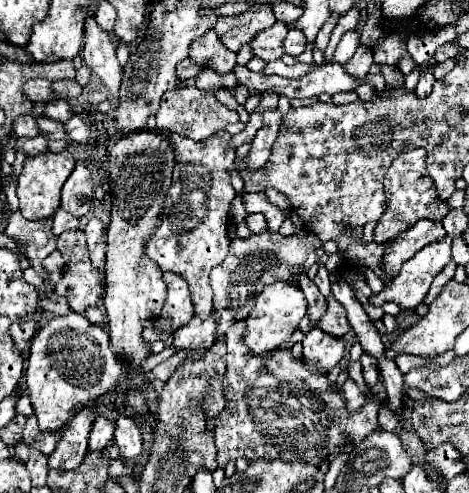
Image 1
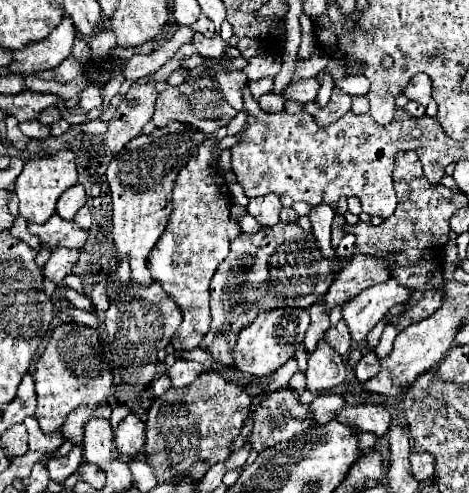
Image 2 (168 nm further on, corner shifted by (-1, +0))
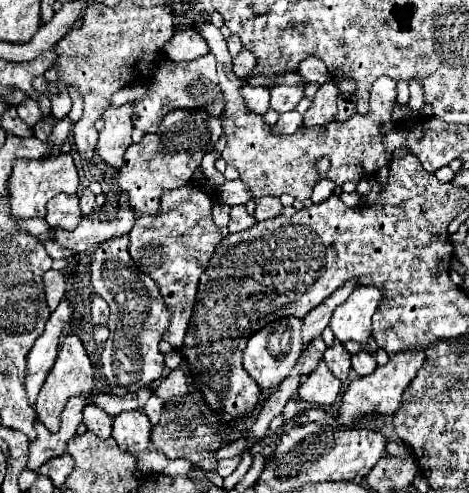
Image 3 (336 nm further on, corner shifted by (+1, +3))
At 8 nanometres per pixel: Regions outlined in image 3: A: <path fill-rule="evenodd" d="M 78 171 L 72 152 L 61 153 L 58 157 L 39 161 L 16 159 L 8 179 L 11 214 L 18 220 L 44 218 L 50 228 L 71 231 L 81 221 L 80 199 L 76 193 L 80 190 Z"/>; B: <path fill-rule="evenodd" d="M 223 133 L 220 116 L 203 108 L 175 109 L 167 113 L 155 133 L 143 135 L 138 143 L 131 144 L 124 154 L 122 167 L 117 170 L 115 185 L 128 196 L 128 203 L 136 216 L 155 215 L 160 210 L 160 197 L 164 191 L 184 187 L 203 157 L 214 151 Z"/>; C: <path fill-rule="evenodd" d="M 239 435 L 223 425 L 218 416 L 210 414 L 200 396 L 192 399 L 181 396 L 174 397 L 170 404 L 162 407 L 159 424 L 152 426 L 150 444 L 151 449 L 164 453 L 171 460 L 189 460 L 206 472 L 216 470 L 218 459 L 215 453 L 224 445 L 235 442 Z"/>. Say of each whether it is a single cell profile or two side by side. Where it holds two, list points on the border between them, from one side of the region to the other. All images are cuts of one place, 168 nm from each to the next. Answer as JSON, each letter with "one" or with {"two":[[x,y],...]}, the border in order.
{"A":{"two":[[75,194],[59,192],[46,204],[44,217]]},"B":"one","C":"one"}

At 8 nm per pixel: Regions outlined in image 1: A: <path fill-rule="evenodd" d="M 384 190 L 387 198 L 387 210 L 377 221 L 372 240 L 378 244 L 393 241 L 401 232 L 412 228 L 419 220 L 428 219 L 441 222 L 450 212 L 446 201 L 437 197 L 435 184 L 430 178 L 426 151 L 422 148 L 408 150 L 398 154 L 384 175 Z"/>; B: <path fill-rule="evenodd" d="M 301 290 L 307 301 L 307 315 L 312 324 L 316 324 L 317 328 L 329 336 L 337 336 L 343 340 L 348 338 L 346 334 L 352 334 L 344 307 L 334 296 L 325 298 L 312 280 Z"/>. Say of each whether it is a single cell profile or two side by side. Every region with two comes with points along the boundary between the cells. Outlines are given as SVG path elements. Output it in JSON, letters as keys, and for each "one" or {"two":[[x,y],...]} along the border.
{"A":"one","B":{"two":[[327,298],[325,300],[326,311],[320,317],[317,325]]}}

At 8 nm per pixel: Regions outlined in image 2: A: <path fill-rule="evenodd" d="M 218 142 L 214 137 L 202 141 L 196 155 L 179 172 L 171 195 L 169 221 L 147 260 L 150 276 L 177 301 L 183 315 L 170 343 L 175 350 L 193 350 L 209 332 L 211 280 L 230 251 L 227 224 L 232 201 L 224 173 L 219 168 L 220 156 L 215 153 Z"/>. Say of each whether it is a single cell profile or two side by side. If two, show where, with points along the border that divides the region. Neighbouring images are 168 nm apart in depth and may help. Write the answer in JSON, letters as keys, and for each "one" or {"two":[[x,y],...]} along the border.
{"A":"one"}

